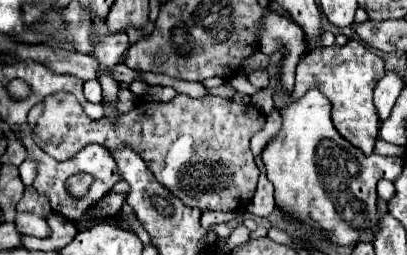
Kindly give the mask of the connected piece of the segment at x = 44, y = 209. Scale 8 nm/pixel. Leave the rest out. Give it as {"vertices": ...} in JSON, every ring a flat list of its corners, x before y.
{"vertices":[[26,188,26,192,24,192,22,200,18,202,16,210,18,212,32,212,32,214,42,216,42,218,46,218,52,212,50,210,50,202,46,200,46,196,38,194,34,188]]}

